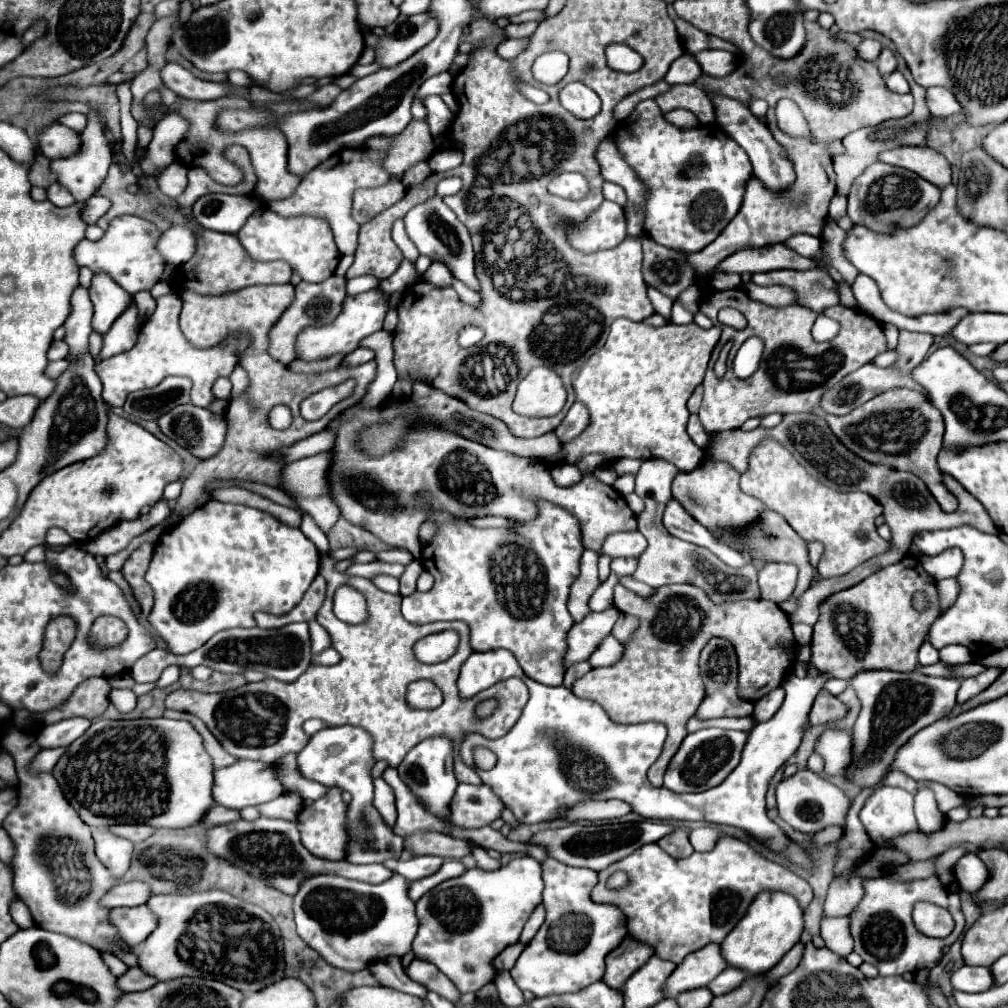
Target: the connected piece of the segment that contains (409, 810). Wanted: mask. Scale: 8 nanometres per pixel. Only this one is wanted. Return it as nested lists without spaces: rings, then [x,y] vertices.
[[[387,768],[383,772],[383,780],[395,792],[395,804],[397,812],[399,812],[399,818],[397,818],[397,824],[395,824],[393,830],[395,830],[397,836],[407,836],[407,834],[411,834],[415,830],[437,830],[437,832],[447,834],[443,822],[439,818],[427,814],[427,810],[411,796],[409,788],[401,782],[398,770]]]

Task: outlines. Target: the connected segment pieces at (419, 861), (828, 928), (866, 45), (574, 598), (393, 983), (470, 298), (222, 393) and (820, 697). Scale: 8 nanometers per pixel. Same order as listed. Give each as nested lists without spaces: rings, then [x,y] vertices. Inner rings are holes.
[[[415,856],[407,862],[401,862],[401,860],[387,860],[383,862],[387,868],[391,868],[393,872],[399,872],[403,878],[407,878],[409,882],[413,880],[421,880],[421,878],[427,878],[431,874],[435,874],[441,864],[445,860],[439,858],[439,856]]]
[[[823,918],[821,920],[821,938],[825,940],[825,946],[839,954],[847,956],[853,950],[853,940],[849,934],[849,920],[847,918]]]
[[[863,40],[855,50],[857,50],[859,58],[875,62],[877,56],[879,56],[879,52],[881,52],[881,44],[877,40]]]
[[[585,550],[583,556],[581,556],[581,572],[577,576],[577,580],[571,584],[571,592],[569,592],[569,602],[567,602],[567,608],[573,616],[575,622],[579,622],[587,612],[589,612],[589,606],[587,606],[587,600],[591,598],[591,594],[597,590],[599,586],[599,578],[597,578],[597,558],[599,554],[597,552],[591,552],[591,550]]]
[[[399,958],[375,962],[369,970],[371,970],[371,974],[375,974],[377,980],[379,980],[383,986],[387,986],[387,988],[393,988],[393,990],[399,990],[399,992],[417,996],[417,998],[425,998],[427,992],[429,992],[423,984],[411,980],[411,978],[405,974],[405,970],[401,970],[401,960],[399,960]]]
[[[455,278],[455,290],[457,290],[457,294],[463,298],[463,302],[467,302],[467,304],[477,304],[479,302],[479,294],[477,292],[473,292],[467,284],[463,284],[461,280],[457,280]]]
[[[219,378],[215,382],[215,398],[223,398],[223,400],[229,400],[231,396],[231,380],[229,378]]]
[[[821,690],[815,698],[815,704],[809,712],[809,722],[813,726],[817,724],[831,724],[837,720],[843,720],[847,716],[849,708],[833,694],[829,694],[827,690]]]

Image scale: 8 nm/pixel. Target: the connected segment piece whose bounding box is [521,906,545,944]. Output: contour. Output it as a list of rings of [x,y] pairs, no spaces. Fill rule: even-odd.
[[[541,906],[541,908],[537,908],[537,910],[531,914],[531,918],[527,920],[527,924],[525,924],[525,928],[523,928],[523,934],[521,934],[521,942],[523,942],[523,944],[529,944],[529,942],[531,942],[531,938],[537,934],[539,926],[543,924],[543,920],[545,920],[545,908]]]

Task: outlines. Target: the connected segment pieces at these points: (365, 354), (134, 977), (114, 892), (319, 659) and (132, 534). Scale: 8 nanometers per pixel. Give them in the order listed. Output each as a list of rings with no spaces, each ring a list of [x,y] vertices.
[[[359,346],[357,350],[349,352],[349,354],[343,358],[341,364],[345,364],[345,368],[355,368],[355,366],[359,366],[359,364],[363,364],[363,362],[373,360],[373,358],[375,358],[375,352],[373,352],[373,350]]]
[[[127,968],[127,972],[117,978],[117,982],[119,982],[117,986],[123,988],[123,992],[135,992],[135,990],[151,988],[157,980],[151,980],[151,976],[147,976],[139,968]]]
[[[119,882],[113,886],[103,898],[103,908],[115,908],[115,906],[141,906],[149,900],[149,888],[143,882]]]
[[[325,648],[323,652],[315,654],[311,664],[317,664],[317,666],[331,666],[331,664],[337,664],[341,660],[341,656],[333,650],[333,648]]]
[[[159,500],[151,512],[139,516],[137,520],[131,520],[131,522],[121,522],[119,526],[114,527],[113,530],[107,530],[103,534],[99,534],[95,540],[89,540],[85,543],[79,543],[78,545],[93,554],[93,556],[111,556],[111,554],[117,554],[121,552],[133,538],[141,536],[143,532],[147,532],[149,528],[157,526],[159,522],[163,522],[167,516],[169,516],[171,508],[167,504],[167,500]]]

